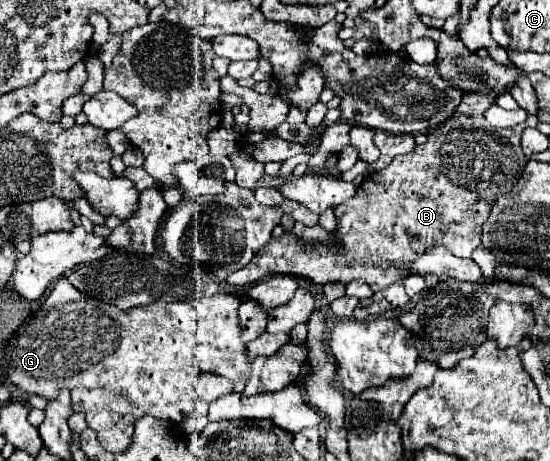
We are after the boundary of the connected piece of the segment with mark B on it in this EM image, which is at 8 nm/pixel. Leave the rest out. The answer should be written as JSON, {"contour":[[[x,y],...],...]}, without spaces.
{"contour":[[[466,92],[462,96],[460,106],[452,112],[448,120],[444,120],[440,126],[436,126],[430,134],[426,144],[414,146],[410,154],[396,156],[384,170],[370,174],[360,186],[356,196],[342,202],[336,208],[338,216],[338,228],[336,234],[344,242],[346,250],[330,250],[326,248],[326,254],[320,254],[320,246],[304,244],[296,236],[282,234],[280,238],[272,238],[266,248],[254,258],[254,262],[234,274],[228,276],[228,284],[232,286],[246,286],[260,276],[266,274],[292,274],[300,278],[308,278],[314,284],[328,284],[328,282],[342,282],[348,284],[356,278],[366,280],[372,292],[378,292],[394,282],[402,282],[410,276],[410,270],[430,246],[442,244],[450,248],[456,256],[472,256],[474,248],[482,244],[482,226],[490,218],[490,210],[496,204],[500,196],[506,196],[512,192],[512,188],[518,184],[522,170],[526,166],[526,156],[520,146],[520,134],[526,128],[514,126],[510,130],[498,130],[486,124],[484,112],[494,104],[492,92]]]}

